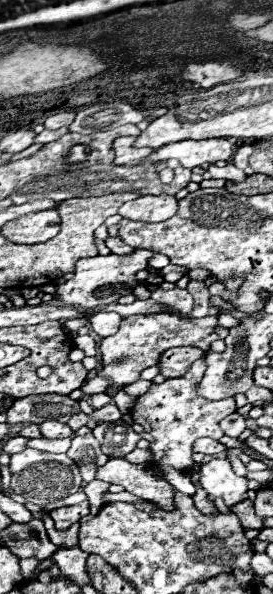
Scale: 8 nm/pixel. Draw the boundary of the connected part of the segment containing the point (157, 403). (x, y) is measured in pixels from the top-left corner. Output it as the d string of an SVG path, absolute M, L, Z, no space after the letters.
M205 357L195 361L189 367L187 375L177 379L165 379L161 385L153 383L147 393L137 397L131 409L133 421L139 423L151 437L149 449L153 455L153 463L157 467L175 467L179 471L189 471L195 465L193 443L201 437L221 439L223 431L219 427L219 421L237 409L233 397L221 401L209 401L197 393L197 385L201 381L203 369L205 369Z

